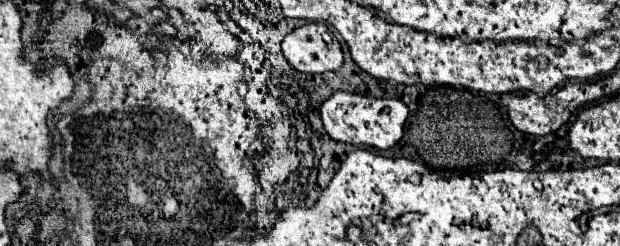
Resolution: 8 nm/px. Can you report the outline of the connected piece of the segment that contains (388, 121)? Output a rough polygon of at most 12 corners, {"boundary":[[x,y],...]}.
{"boundary":[[336,92],[322,104],[332,140],[388,150],[402,100]]}

